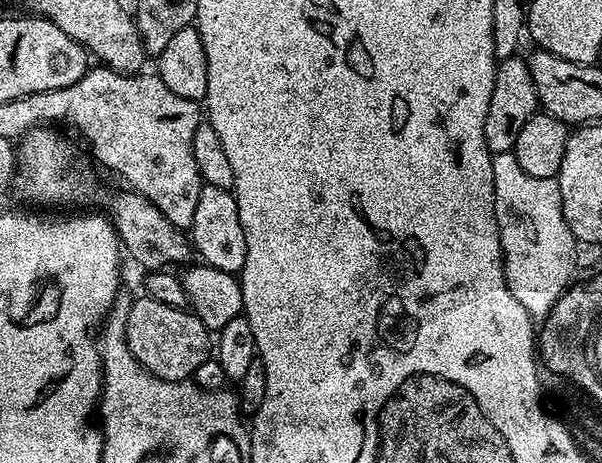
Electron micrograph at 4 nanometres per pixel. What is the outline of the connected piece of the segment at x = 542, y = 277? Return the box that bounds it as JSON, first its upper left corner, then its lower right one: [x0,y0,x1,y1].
[493,152,579,323]

